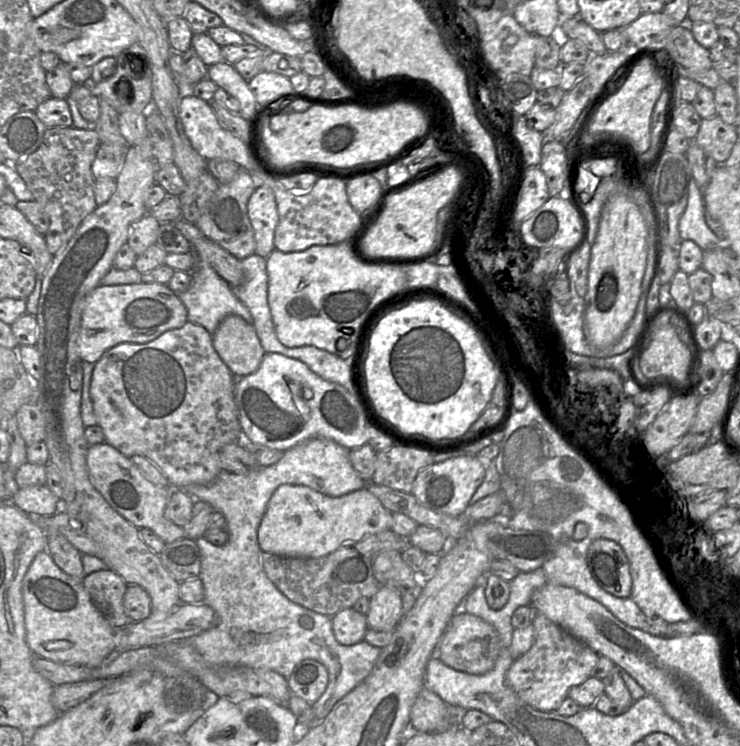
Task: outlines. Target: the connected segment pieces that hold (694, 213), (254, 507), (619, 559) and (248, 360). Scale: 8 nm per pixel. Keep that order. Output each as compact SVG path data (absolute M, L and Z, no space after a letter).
M692 175L689 186L687 207L679 221L679 233L682 240L692 240L700 248L711 250L722 248L724 243L709 228L705 219L706 207L701 188Z
M312 438L285 451L280 460L271 466L260 467L247 474L235 474L222 470L209 484L190 484L182 488L195 500L209 503L214 511L219 511L224 515L226 519L225 530L229 538L222 546L212 544L205 537L193 539L201 552L201 568L198 578L204 586L204 604L216 612L217 622L212 628L196 636L175 640L172 643L192 645L203 659L212 665L271 669L287 679L291 676L295 666L302 660L317 660L327 668L329 683L322 696L312 704L315 724L322 721L340 699L370 674L382 648L373 646L366 640L354 645L340 644L334 636L332 617L296 604L280 592L265 574L263 551L258 543L258 529L272 494L283 484L307 486L331 497L340 497L365 487L367 483L358 475L350 462L349 451L332 440Z
M606 538L593 541L587 550L586 561L594 580L602 589L616 597L631 596L629 561L618 543Z
M228 315L220 322L212 341L236 378L254 373L265 355L254 326L237 315Z

